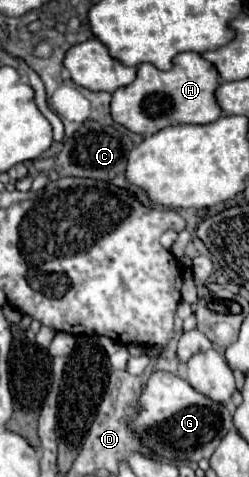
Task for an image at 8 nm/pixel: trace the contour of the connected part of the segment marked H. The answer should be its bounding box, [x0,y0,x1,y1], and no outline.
[111,52,223,136]

